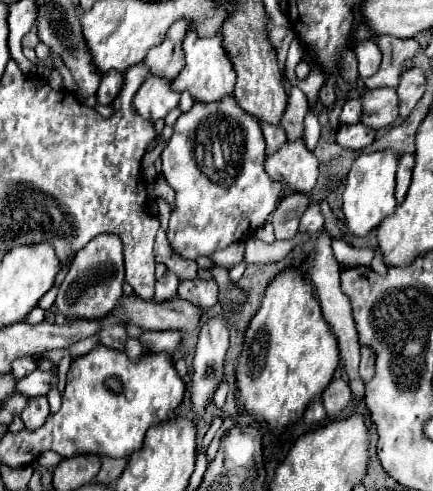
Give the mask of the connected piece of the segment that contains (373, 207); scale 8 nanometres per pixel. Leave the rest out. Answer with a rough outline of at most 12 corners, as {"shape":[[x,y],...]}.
{"shape":[[393,150],[361,154],[345,178],[345,230],[395,212]]}

